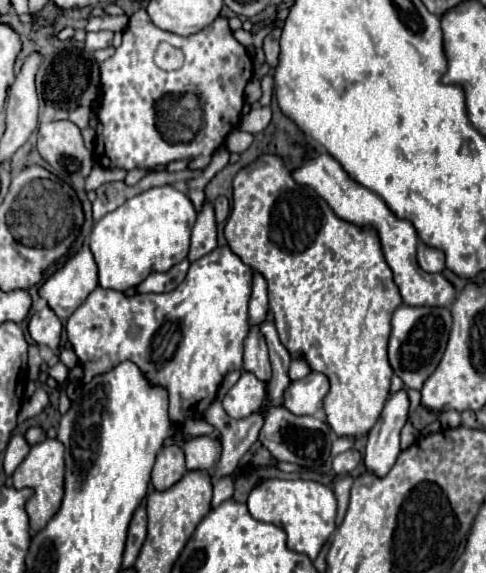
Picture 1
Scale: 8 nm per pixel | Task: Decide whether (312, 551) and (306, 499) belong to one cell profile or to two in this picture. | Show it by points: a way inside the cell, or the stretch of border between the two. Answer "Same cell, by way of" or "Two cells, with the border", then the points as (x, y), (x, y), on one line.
Same cell, by way of (306, 540), (318, 524), (311, 518)

